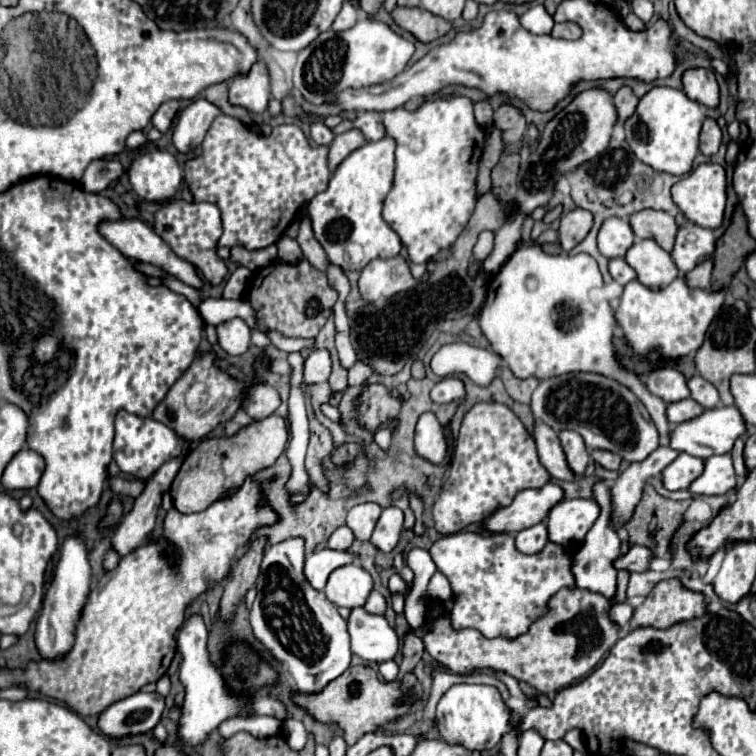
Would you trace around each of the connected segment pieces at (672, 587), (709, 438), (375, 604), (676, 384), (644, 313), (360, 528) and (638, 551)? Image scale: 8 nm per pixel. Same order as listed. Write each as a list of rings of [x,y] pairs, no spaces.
[[[678,578],[662,580],[646,596],[646,600],[634,610],[630,628],[668,628],[676,622],[698,618],[706,612],[708,600],[702,592],[694,592],[682,586]]]
[[[720,406],[706,410],[700,418],[694,418],[692,422],[684,422],[684,426],[676,426],[672,430],[670,446],[678,452],[688,452],[698,458],[710,458],[714,454],[726,454],[734,448],[734,442],[746,434],[746,420],[740,414],[736,406]]]
[[[374,590],[370,594],[370,598],[368,598],[368,602],[364,604],[364,610],[368,614],[380,614],[380,616],[384,616],[384,612],[386,612],[386,600],[384,600],[384,596]]]
[[[670,366],[658,368],[658,370],[650,372],[650,376],[646,380],[646,386],[648,386],[648,390],[654,396],[662,398],[666,404],[680,402],[680,400],[684,400],[684,398],[690,396],[686,378],[678,370],[670,368]]]
[[[682,276],[656,292],[634,280],[624,286],[624,294],[620,298],[618,310],[614,312],[614,318],[636,354],[646,356],[658,350],[666,358],[682,358],[702,346],[712,318],[724,304],[724,294],[724,290],[720,294],[712,294],[710,290],[692,290],[686,286]]]
[[[374,502],[358,504],[348,512],[346,526],[354,532],[354,536],[358,540],[370,540],[370,536],[374,532],[374,526],[376,526],[376,522],[380,518],[380,512],[382,512],[382,508],[378,504],[374,504]]]
[[[632,546],[628,554],[624,554],[616,560],[616,570],[626,568],[630,572],[646,572],[652,558],[654,556],[646,546]]]

